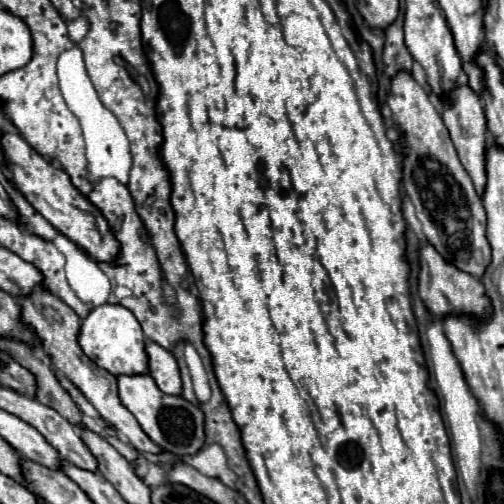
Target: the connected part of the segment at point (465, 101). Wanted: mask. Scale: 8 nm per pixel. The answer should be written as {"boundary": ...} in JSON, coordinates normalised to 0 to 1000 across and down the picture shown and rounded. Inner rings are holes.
{"boundary":[[[911,167],[891,190],[887,202],[879,206],[879,242],[895,266],[895,278],[903,286],[903,298],[911,306],[911,317],[919,325],[919,333],[927,337],[927,345],[935,349],[942,377],[950,389],[958,389],[962,381],[962,365],[966,365],[966,341],[962,341],[962,298],[966,298],[966,234],[962,234],[962,218],[954,210],[954,194],[935,183],[931,171]]]}

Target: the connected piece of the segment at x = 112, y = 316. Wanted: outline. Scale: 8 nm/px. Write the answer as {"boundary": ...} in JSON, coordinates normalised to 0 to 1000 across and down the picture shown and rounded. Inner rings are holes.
{"boundary":[[[204,603],[192,607],[165,639],[157,683],[165,698],[200,730],[220,738],[224,746],[264,746],[264,742],[296,742],[296,706],[288,698],[288,663],[280,643],[240,603]]]}

